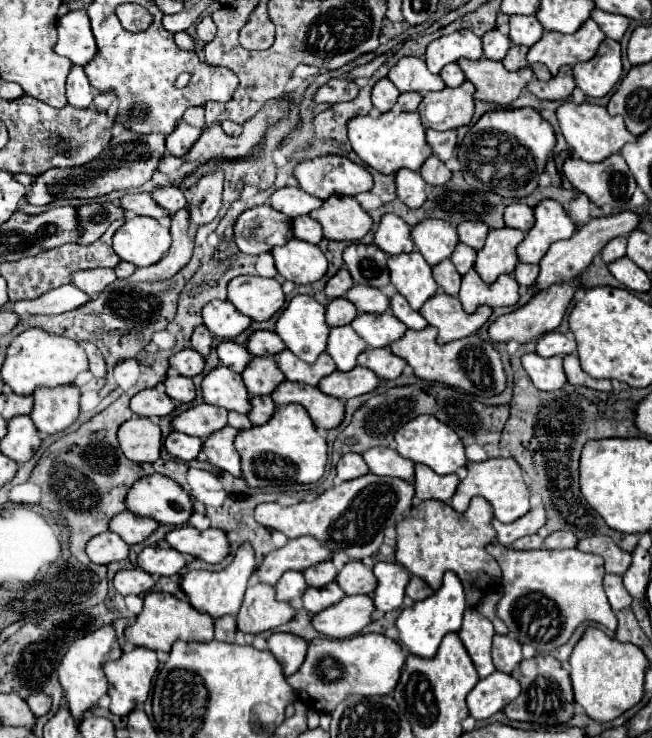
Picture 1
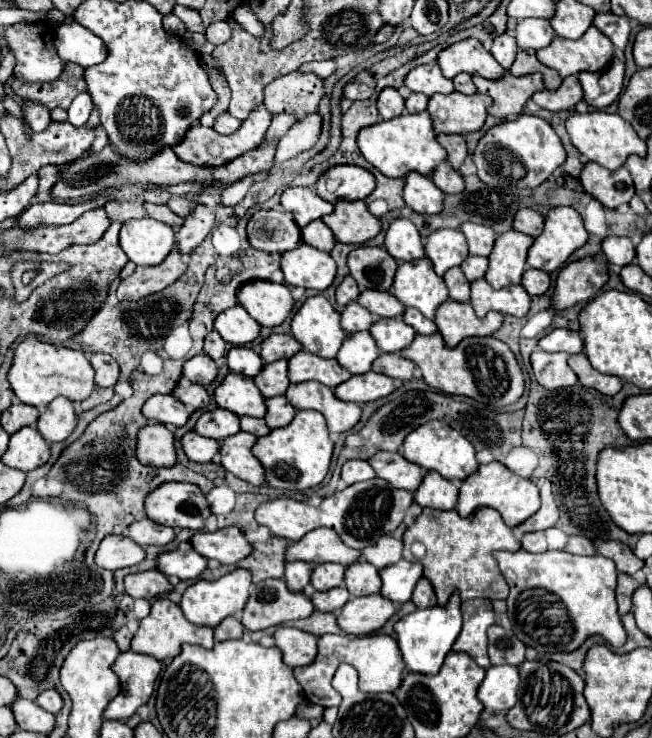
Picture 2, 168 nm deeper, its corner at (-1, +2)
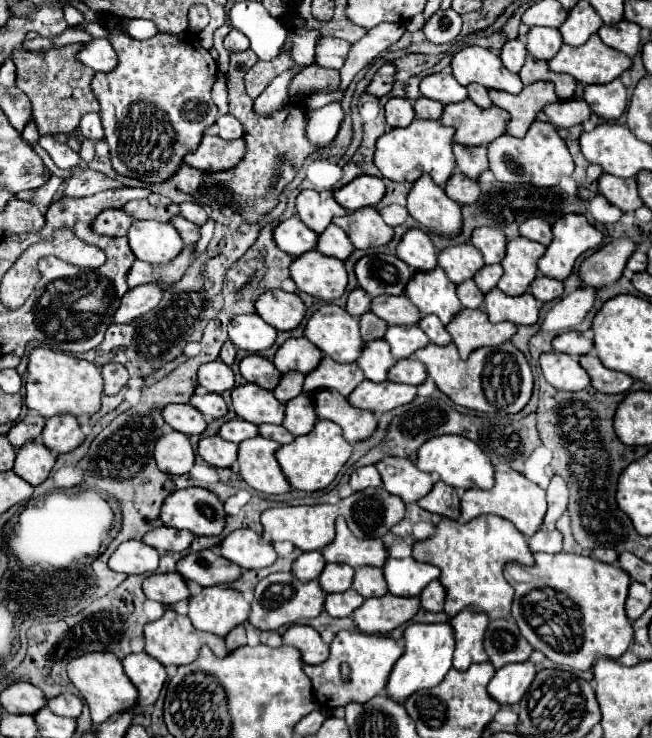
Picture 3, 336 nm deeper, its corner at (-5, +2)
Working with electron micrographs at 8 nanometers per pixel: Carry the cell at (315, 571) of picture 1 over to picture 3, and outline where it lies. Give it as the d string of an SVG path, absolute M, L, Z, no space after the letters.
M327 564L319 576L319 584L327 594L345 592L351 588L355 570L347 564Z

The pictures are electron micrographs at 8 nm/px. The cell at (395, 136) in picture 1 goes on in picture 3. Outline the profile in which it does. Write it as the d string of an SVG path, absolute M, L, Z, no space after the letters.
M415 118L407 128L393 128L377 142L375 150L375 166L381 174L393 182L415 182L419 176L429 174L435 184L443 186L453 170L455 170L455 156L453 156L453 134L455 130L443 126L439 120L423 120Z

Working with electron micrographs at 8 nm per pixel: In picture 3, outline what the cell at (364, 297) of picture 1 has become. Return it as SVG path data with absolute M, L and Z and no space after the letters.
M377 296L373 298L371 312L389 326L411 326L421 320L419 310L415 310L407 296Z

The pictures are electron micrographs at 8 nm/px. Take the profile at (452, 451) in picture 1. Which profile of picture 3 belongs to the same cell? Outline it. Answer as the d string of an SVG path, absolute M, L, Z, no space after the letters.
M463 436L431 438L431 442L425 442L419 448L417 466L419 466L419 470L437 476L441 482L445 482L447 486L453 486L457 490L459 488L463 488L463 490L469 490L469 488L489 490L495 484L495 480L493 480L495 468L491 464L491 460L485 456L485 452L475 442L471 442L469 438L463 438Z

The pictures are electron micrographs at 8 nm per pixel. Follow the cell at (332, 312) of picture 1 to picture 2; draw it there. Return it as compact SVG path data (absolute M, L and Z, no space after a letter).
M349 302L341 310L341 328L345 332L359 332L359 330L369 330L371 322L375 322L377 316L359 306L357 302Z

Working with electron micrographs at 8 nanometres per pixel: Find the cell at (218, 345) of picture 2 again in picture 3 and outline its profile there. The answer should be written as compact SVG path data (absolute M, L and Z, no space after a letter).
M229 340L229 342L225 342L223 344L223 348L221 348L221 360L227 364L227 366L231 366L233 362L235 362L235 356L237 356L237 348L233 346L233 342Z

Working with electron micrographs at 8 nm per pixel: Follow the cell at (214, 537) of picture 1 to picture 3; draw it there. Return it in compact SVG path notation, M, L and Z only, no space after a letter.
M235 530L221 542L221 554L245 570L267 568L277 560L271 542L265 542L253 530Z

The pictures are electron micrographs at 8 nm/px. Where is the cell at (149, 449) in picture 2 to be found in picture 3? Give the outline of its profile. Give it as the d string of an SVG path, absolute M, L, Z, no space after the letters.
M169 432L159 438L155 446L155 460L161 472L181 476L187 474L195 464L195 452L189 436L181 432Z

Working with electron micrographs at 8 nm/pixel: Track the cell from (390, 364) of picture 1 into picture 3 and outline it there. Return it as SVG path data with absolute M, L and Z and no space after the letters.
M405 358L399 360L391 370L389 370L389 380L391 382L401 382L401 384L413 384L419 386L423 384L427 378L427 370L425 366L415 360L415 358Z

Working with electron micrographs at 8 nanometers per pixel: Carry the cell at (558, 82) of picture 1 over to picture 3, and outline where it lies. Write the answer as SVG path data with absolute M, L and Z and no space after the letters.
M571 98L567 102L559 100L551 106L545 106L543 110L549 118L549 122L555 126L555 128L573 128L577 124L583 124L589 116L591 116L591 108L587 106L587 102L583 98Z

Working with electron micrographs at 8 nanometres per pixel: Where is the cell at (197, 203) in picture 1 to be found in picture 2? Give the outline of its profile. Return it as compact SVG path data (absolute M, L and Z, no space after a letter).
M197 204L193 208L193 212L185 216L185 222L183 222L181 230L177 232L179 252L181 254L193 252L205 240L205 236L211 232L215 222L217 222L215 208L207 206L207 204Z

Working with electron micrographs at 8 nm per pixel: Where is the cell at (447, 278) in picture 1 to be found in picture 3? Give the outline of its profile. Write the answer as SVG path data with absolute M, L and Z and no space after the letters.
M467 280L463 284L457 286L457 296L463 304L463 308L471 308L471 310L477 310L483 306L483 300L485 300L485 294L475 286L473 280Z

